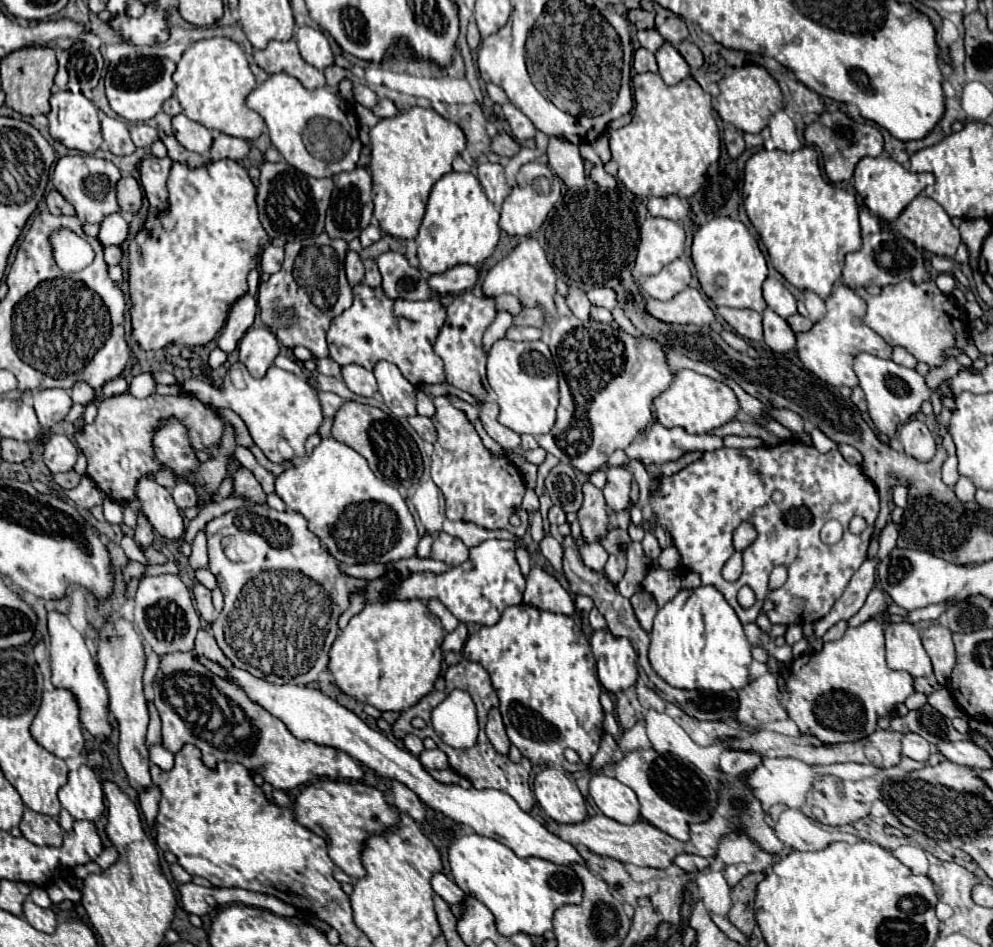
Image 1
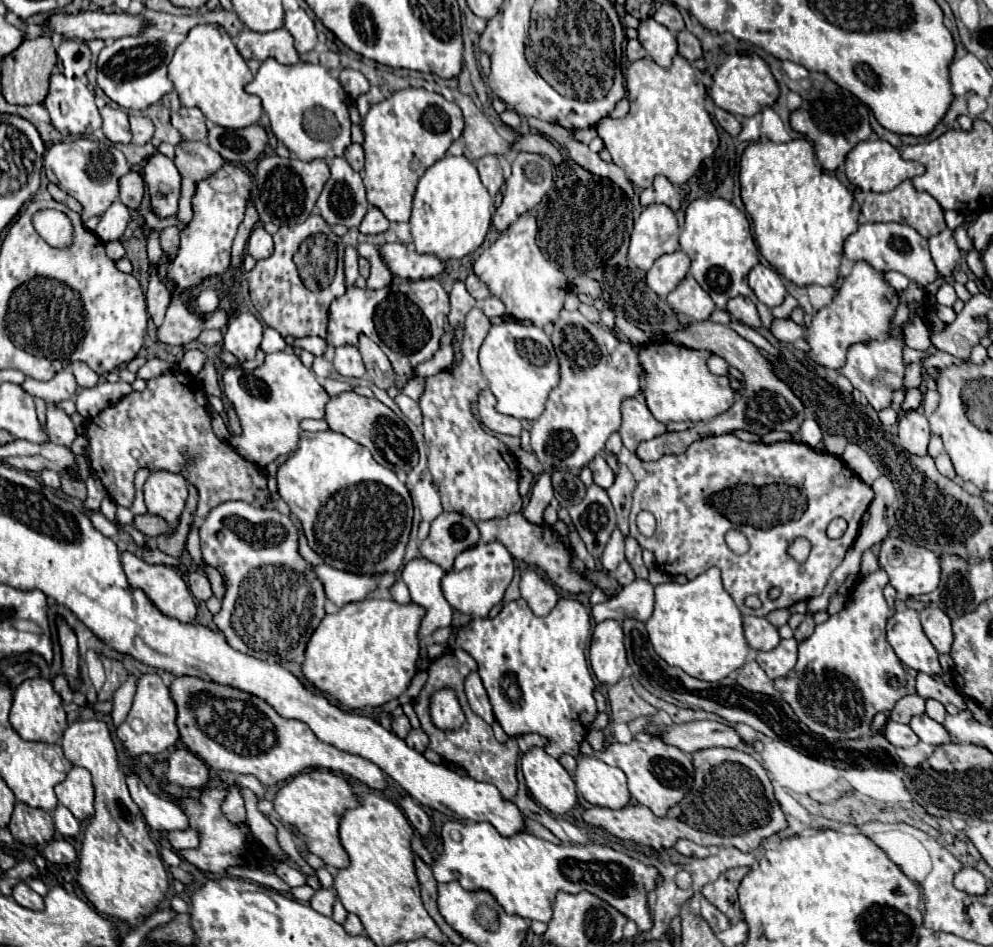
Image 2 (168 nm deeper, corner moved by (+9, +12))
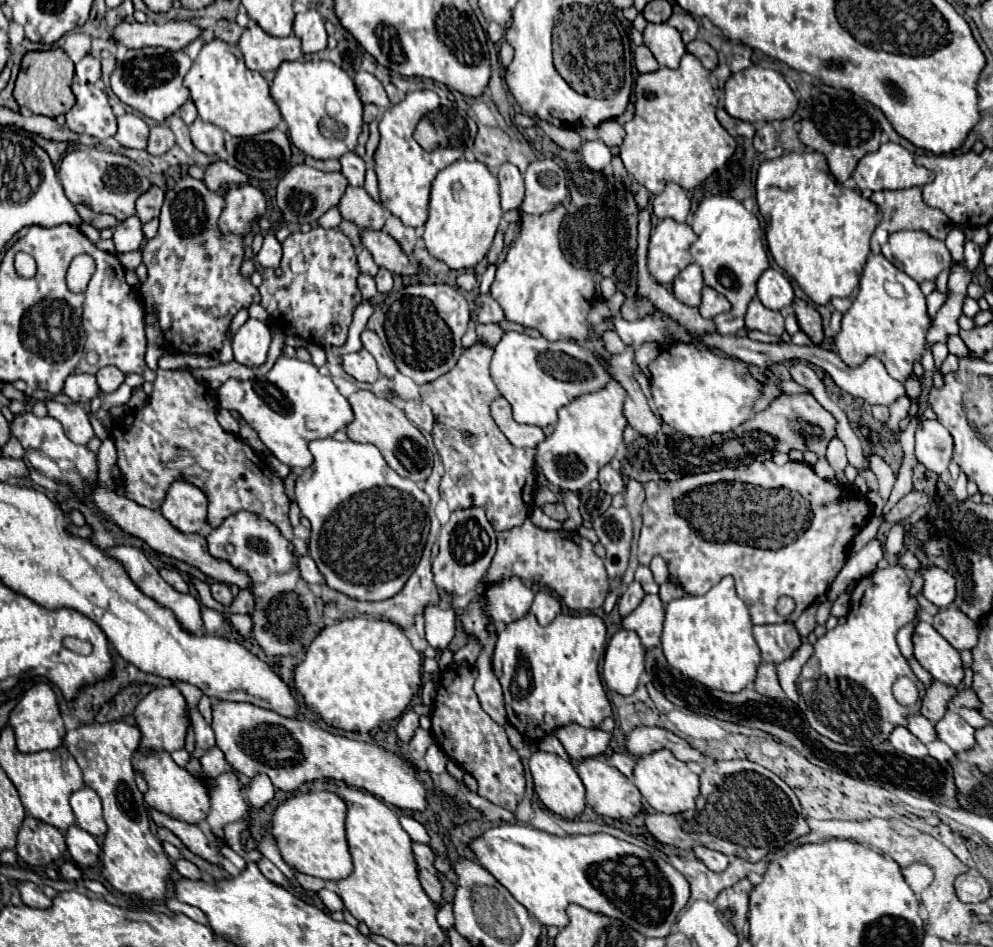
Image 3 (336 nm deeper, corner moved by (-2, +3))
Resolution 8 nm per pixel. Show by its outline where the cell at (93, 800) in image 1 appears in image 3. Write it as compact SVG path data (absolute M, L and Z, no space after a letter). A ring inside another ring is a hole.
M82 788L82 790L74 792L72 798L70 798L70 806L74 810L76 824L82 830L90 832L96 838L106 834L106 822L102 818L100 798L92 788Z

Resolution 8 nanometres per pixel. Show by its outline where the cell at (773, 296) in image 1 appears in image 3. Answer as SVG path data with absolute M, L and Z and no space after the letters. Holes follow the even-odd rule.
M768 268L762 272L758 280L758 298L766 308L784 310L792 304L794 292L788 276L776 268Z

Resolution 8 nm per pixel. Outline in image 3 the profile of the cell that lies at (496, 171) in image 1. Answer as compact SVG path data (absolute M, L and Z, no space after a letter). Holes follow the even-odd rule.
M504 164L498 172L500 180L500 198L502 198L502 210L518 210L524 200L524 180L516 166Z

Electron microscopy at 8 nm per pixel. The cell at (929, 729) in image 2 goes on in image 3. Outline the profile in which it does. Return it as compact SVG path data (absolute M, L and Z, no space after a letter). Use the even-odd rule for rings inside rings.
M912 714L912 716L908 716L908 726L906 726L906 728L908 728L920 742L924 742L924 744L936 740L934 724L932 724L928 718L924 718L922 714Z

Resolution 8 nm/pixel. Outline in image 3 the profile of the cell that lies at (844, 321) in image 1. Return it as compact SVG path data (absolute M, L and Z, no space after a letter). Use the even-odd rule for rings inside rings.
M872 254L860 276L858 296L850 310L842 316L842 330L834 338L838 356L848 366L860 366L868 356L878 358L888 374L900 382L906 382L912 374L912 366L926 352L926 332L930 328L930 316L926 308L926 296L920 284L904 270L892 266L884 254Z

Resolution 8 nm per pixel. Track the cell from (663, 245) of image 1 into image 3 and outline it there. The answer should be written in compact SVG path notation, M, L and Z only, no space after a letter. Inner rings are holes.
M662 220L650 236L648 246L648 270L660 284L672 284L676 274L690 262L690 244L696 240L694 230L688 224L676 220Z

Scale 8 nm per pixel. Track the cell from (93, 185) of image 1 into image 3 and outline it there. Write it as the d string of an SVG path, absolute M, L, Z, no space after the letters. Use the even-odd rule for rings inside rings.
M92 146L74 148L72 152L68 152L60 162L58 178L72 204L84 204L94 212L112 214L118 220L126 220L134 216L136 198L140 198L140 194L144 194L152 186L140 164L136 164L126 156L92 148Z

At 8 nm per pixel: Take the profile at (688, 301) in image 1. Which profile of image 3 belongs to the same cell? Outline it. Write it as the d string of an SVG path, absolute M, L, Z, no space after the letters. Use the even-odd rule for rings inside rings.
M704 288L702 290L702 304L700 304L700 314L704 316L704 318L714 318L714 316L718 316L718 314L722 314L722 312L728 312L732 306L730 306L730 302L722 296L722 294L718 294L716 290L712 290L712 288Z

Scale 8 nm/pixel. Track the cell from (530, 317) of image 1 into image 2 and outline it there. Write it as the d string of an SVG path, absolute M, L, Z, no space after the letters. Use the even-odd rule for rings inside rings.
M495 297L483 301L483 313L487 317L495 317L495 315L501 315L503 317L503 315L507 315L505 313L505 305L503 303L495 303Z

